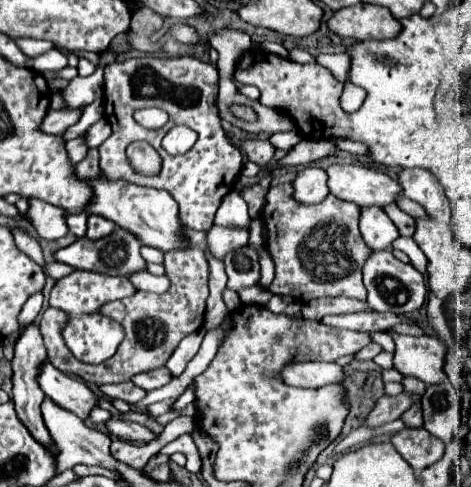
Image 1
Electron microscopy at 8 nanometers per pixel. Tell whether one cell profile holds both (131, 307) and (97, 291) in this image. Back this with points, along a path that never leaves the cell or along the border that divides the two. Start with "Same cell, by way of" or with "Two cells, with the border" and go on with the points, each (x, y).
Two cells, with the border (112, 319), (101, 315), (98, 313), (98, 310), (104, 304), (115, 301), (116, 298), (130, 297), (137, 291)

